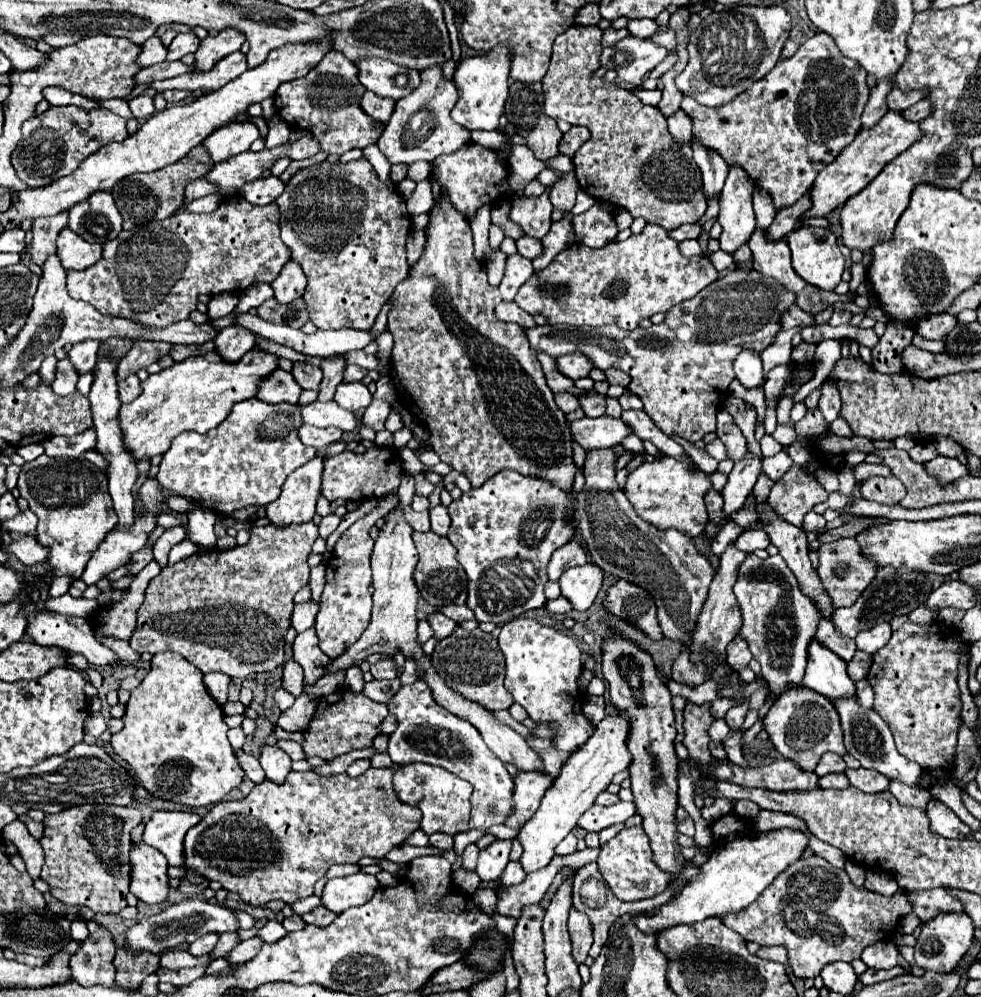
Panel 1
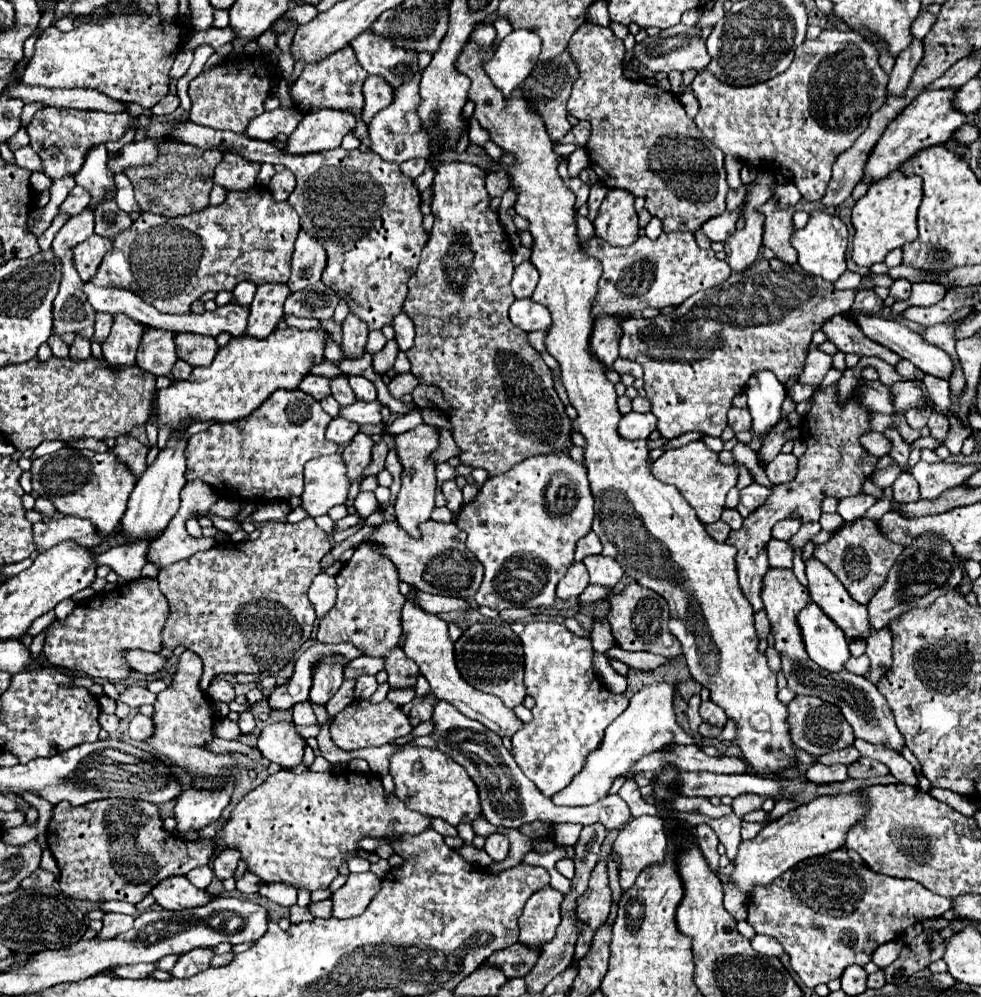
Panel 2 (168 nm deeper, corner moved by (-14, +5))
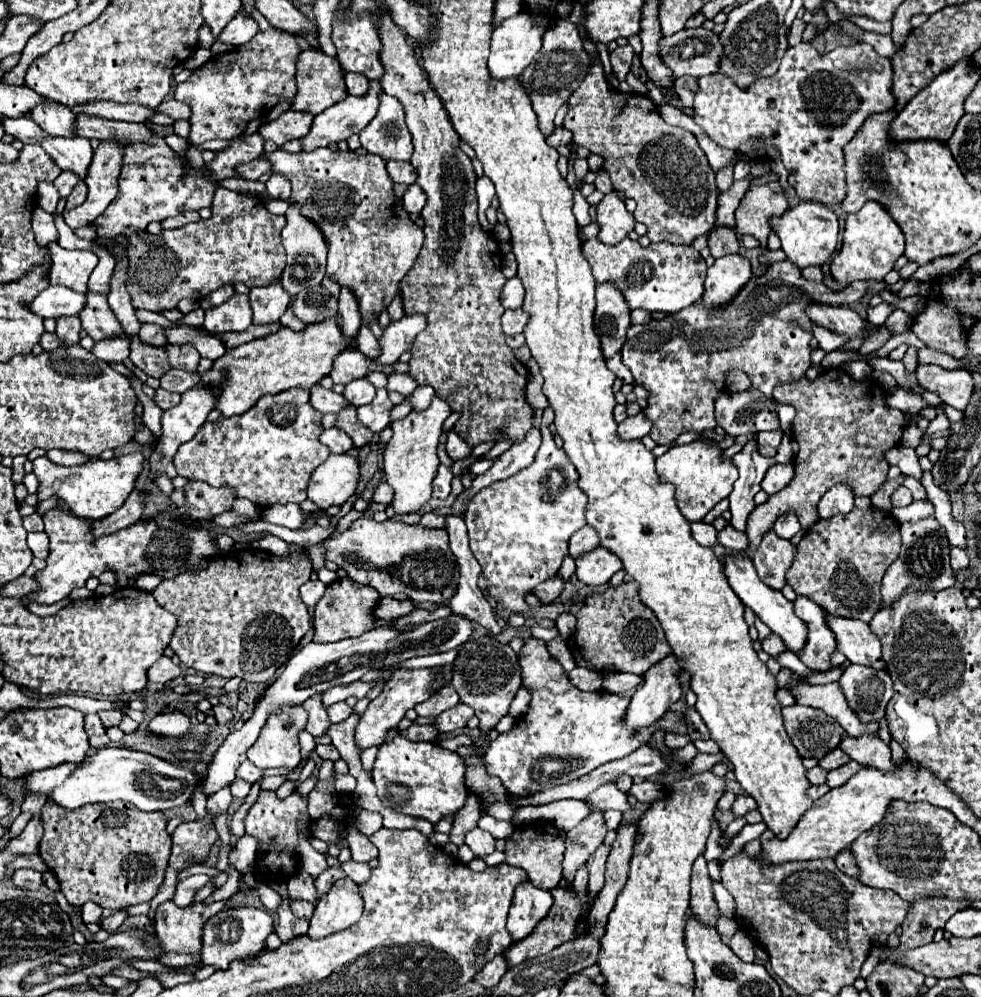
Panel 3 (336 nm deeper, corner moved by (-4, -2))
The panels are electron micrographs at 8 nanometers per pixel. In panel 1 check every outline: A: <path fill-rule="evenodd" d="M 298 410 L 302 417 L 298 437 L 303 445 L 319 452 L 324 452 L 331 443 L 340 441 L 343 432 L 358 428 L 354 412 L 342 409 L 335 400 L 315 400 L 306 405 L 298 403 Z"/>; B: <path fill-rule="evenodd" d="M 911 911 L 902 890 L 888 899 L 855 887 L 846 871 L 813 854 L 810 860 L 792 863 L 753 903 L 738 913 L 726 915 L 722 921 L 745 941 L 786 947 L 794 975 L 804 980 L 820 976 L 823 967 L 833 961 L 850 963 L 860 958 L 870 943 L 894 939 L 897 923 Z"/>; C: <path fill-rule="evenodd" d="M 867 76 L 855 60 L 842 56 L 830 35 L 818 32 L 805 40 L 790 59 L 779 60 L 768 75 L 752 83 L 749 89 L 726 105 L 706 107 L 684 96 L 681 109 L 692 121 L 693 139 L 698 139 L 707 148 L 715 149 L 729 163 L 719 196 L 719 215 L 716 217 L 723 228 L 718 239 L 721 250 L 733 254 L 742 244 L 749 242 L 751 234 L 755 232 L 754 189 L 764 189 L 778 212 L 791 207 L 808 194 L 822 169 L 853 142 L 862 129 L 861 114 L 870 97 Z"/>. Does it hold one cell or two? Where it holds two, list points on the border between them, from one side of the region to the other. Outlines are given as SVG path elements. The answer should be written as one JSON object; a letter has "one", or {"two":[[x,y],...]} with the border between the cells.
{"A":{"two":[[302,424],[308,423],[319,427],[337,426],[343,431]]},"B":"one","C":{"two":[[729,163],[735,161],[748,174],[756,187]]}}

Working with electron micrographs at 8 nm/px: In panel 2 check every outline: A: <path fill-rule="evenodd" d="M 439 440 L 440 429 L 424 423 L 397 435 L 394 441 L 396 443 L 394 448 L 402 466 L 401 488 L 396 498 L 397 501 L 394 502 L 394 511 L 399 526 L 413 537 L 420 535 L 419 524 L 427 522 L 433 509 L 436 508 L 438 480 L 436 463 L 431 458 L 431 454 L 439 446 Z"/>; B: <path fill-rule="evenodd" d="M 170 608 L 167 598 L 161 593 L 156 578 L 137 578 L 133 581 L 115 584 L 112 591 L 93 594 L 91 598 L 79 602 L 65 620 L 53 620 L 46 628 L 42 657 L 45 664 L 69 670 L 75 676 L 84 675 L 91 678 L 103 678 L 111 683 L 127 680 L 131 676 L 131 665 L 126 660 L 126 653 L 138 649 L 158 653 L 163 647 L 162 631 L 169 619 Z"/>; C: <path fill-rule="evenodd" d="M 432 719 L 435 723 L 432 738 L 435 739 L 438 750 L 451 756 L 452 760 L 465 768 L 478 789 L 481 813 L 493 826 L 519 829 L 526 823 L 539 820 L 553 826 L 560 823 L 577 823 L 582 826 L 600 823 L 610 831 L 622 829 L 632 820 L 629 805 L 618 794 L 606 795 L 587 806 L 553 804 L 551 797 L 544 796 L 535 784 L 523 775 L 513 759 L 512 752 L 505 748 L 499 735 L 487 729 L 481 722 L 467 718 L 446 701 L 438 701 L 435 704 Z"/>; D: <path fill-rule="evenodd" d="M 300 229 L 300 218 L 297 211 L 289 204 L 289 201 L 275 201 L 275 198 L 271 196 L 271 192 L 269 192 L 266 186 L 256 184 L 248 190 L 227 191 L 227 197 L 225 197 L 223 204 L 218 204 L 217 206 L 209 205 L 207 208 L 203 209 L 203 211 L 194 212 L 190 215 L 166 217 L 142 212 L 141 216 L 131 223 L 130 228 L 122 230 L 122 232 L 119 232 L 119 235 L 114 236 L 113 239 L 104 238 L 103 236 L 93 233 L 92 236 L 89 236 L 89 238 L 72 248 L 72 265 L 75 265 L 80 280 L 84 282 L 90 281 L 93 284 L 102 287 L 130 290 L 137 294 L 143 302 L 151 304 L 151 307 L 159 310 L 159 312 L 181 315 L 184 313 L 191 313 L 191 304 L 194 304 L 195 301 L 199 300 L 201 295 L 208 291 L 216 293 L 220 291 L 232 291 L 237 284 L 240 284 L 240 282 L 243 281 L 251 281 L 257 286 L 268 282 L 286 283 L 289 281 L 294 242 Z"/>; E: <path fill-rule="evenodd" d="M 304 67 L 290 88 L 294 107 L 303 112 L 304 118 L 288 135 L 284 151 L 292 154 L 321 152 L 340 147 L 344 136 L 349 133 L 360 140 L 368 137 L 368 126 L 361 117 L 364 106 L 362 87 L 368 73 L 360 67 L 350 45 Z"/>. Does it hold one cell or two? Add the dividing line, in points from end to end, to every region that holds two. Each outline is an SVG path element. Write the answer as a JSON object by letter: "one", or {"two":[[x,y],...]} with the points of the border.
{"A":"one","B":"one","C":"one","D":{"two":[[112,239],[111,248],[103,256],[97,271],[90,280]]},"E":{"two":[[304,115],[321,108],[349,110],[355,116],[355,125],[352,132]]}}

